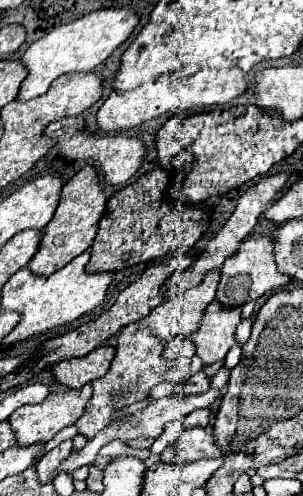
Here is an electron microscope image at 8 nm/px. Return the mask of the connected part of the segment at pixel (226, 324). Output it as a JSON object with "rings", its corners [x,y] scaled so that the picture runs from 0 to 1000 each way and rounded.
{"rings":[[[716,605],[696,609],[677,625],[663,657],[630,685],[650,698],[650,718],[677,734],[736,726],[743,714],[776,694],[776,661],[795,649],[795,621],[749,625]]]}

